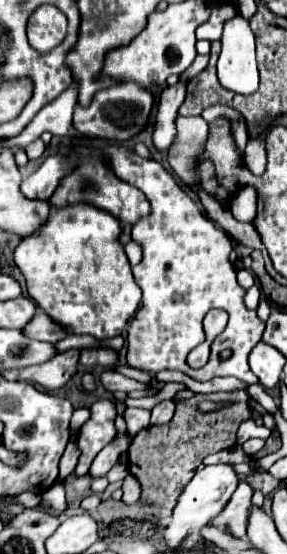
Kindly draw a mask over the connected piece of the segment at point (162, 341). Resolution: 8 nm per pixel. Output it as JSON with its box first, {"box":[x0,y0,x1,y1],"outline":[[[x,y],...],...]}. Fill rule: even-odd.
{"box":[103,143,265,383],"outline":[[[117,143],[103,145],[103,151],[111,155],[111,169],[115,175],[139,187],[151,201],[151,215],[135,223],[131,231],[131,239],[143,249],[143,259],[133,267],[143,297],[127,329],[127,363],[147,373],[163,369],[183,371],[197,381],[209,381],[215,375],[231,375],[245,383],[259,383],[251,373],[247,359],[251,347],[261,341],[265,325],[255,311],[249,311],[243,305],[245,289],[237,285],[235,267],[229,263],[229,253],[233,249],[231,237],[199,211],[159,161],[139,157],[131,147]],[[173,185],[179,187],[179,191],[175,191]],[[213,307],[225,309],[229,313],[229,323],[211,343],[209,363],[201,369],[191,369],[185,359],[193,347],[207,339],[203,331],[203,315]],[[223,349],[233,351],[231,359],[219,361]]]}

